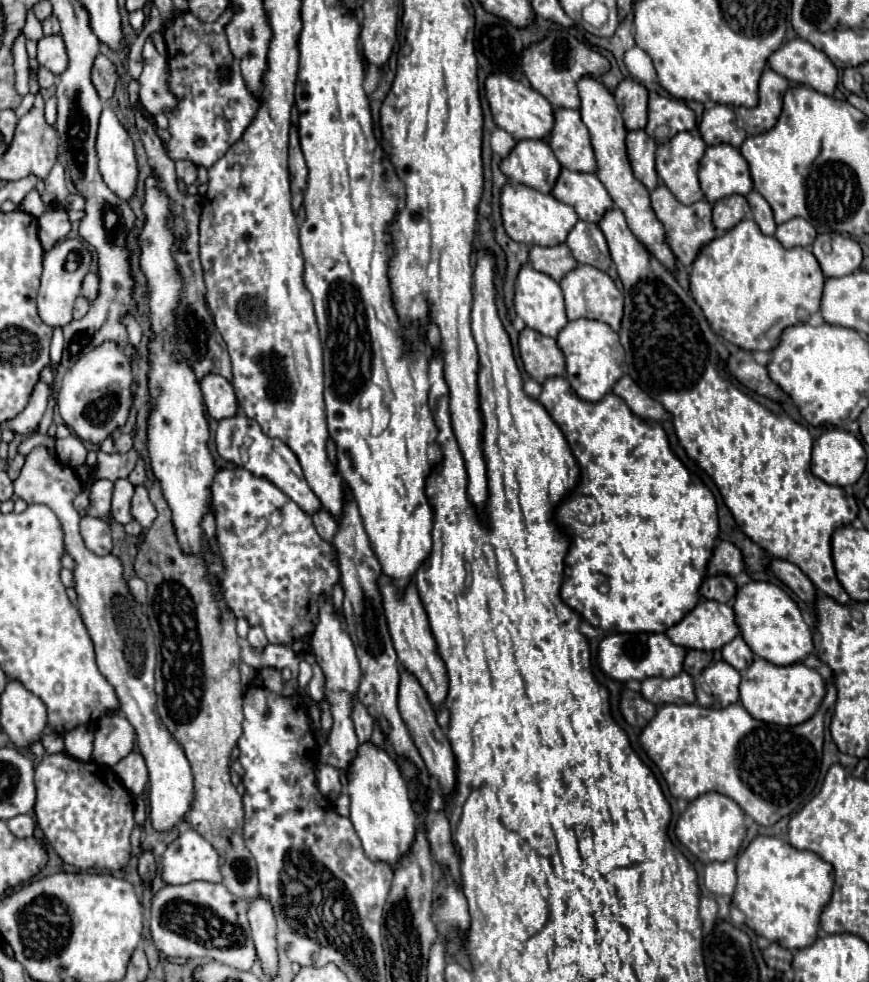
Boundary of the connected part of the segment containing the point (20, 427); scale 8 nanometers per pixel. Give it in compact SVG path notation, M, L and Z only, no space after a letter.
M38 381L38 385L34 387L34 391L30 395L30 401L28 401L26 409L18 417L6 421L2 427L12 429L16 433L26 433L26 435L34 433L40 425L40 419L42 419L44 411L46 411L48 393L50 393L50 385L46 385L44 381Z

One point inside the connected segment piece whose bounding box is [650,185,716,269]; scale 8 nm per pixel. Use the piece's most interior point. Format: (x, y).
(689, 227)

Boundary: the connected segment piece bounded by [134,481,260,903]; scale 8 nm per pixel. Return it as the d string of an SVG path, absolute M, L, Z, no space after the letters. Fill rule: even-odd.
M158 481L150 489L158 517L146 531L144 543L138 549L134 571L148 585L146 613L156 635L158 669L156 697L162 723L172 729L172 735L184 749L194 775L194 801L184 821L198 831L220 855L222 885L242 901L250 903L258 893L256 861L244 845L242 797L230 783L230 755L242 735L242 695L240 683L240 645L236 635L234 615L222 599L212 595L212 577L206 575L200 557L184 555L170 521L170 509L162 497Z

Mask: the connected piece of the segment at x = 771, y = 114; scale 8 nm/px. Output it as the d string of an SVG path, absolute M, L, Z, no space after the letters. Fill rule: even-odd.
M766 69L760 79L760 103L754 108L740 107L736 111L735 123L748 135L756 136L772 129L782 111L782 97L788 89L788 81Z

